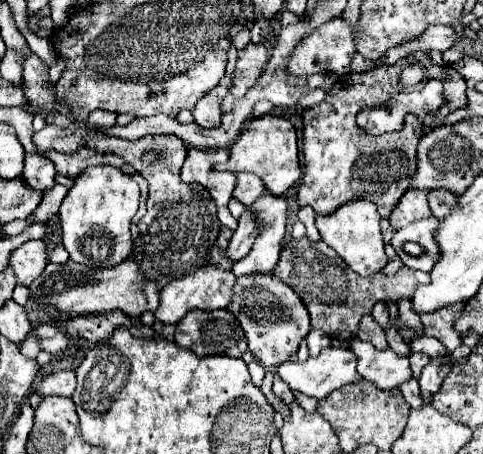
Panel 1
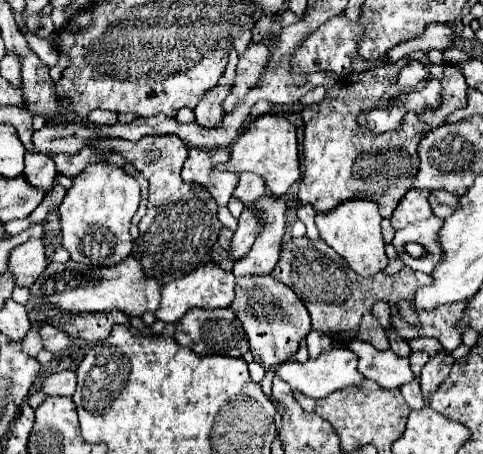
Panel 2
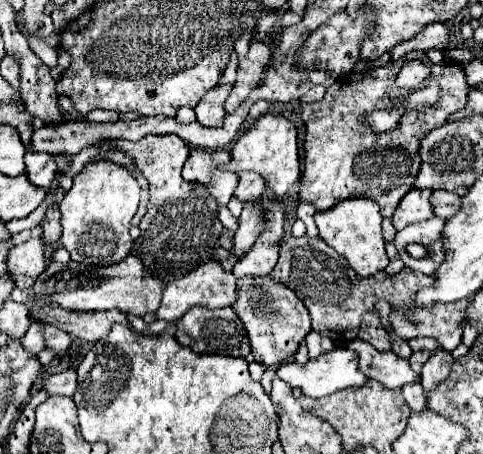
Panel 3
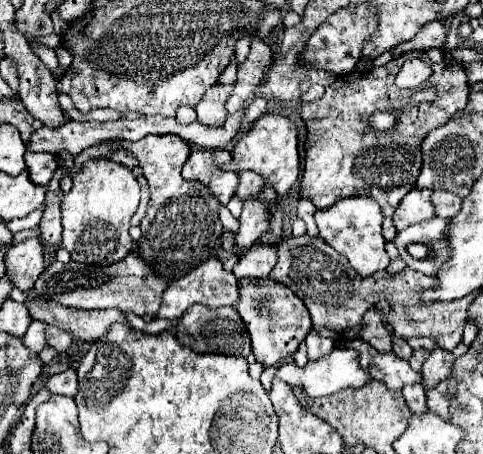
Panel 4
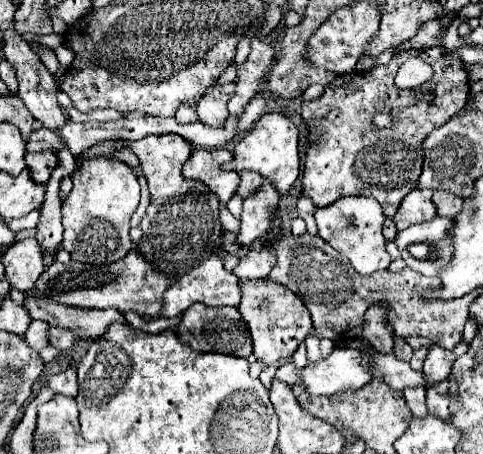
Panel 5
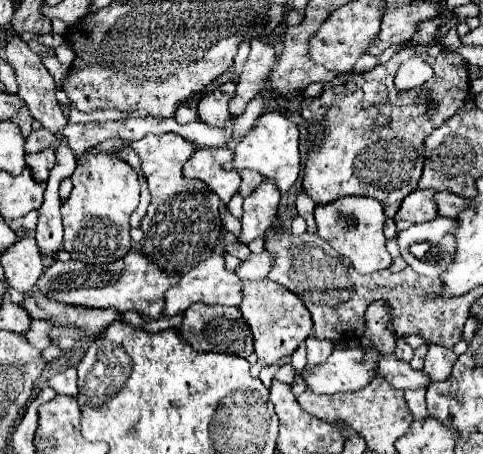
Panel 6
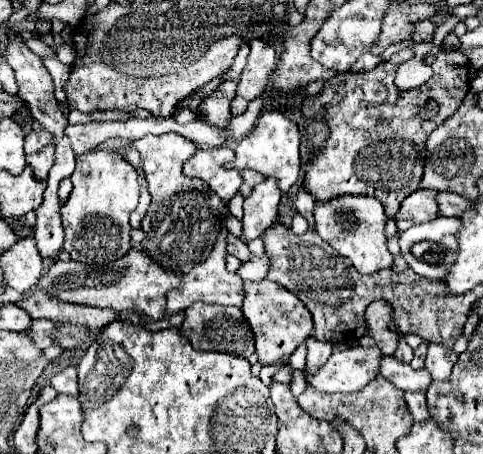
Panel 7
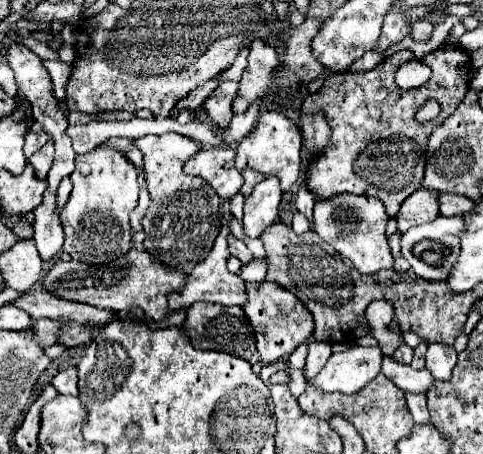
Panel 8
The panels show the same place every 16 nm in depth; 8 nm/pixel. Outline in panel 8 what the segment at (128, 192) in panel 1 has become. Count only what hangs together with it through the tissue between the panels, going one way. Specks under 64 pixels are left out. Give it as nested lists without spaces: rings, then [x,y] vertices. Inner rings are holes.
[[[94,148],[88,154],[76,156],[76,170],[70,176],[74,190],[60,212],[66,234],[64,252],[68,252],[72,260],[108,264],[132,248],[128,214],[138,204],[136,178],[136,168],[114,148]]]

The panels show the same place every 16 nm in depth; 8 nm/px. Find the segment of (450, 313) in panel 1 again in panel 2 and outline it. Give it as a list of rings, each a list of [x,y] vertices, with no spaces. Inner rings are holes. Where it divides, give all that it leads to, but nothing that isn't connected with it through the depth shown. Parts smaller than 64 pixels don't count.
[[[466,300],[464,304],[446,304],[436,308],[436,312],[416,312],[420,318],[420,328],[408,326],[400,314],[394,316],[394,324],[396,324],[396,332],[400,332],[402,338],[416,338],[416,336],[432,336],[436,340],[440,340],[440,344],[452,352],[454,348],[460,346],[462,336],[460,332],[456,332],[456,320],[460,320],[460,316],[464,314],[466,308]]]

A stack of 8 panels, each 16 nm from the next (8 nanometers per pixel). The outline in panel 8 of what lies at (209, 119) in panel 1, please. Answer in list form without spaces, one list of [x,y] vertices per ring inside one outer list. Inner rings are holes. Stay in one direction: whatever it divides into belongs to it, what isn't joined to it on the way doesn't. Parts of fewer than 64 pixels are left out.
[[[222,82],[218,84],[218,88],[202,102],[204,112],[208,114],[210,122],[214,122],[220,128],[226,128],[228,122],[232,120],[232,100],[236,98],[236,88],[238,82]]]

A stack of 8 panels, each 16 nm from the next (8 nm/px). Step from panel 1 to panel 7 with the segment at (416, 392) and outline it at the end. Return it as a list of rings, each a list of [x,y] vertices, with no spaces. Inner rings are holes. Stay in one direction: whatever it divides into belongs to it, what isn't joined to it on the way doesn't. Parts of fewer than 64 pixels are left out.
[[[404,392],[406,394],[406,402],[408,402],[408,408],[414,416],[416,422],[424,422],[428,420],[428,408],[426,408],[426,396],[424,392]]]

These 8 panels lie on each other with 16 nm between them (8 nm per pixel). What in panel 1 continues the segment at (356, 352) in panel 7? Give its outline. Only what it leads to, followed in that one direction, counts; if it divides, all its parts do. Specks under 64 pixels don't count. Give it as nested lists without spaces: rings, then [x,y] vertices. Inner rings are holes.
[[[324,348],[324,352],[320,352],[318,356],[310,356],[306,362],[298,362],[298,360],[288,360],[284,364],[278,366],[278,376],[290,386],[290,390],[294,392],[302,392],[306,396],[314,396],[314,398],[324,398],[330,392],[346,386],[346,384],[354,384],[360,382],[360,374],[356,372],[356,356],[352,350],[342,350],[342,348]]]

